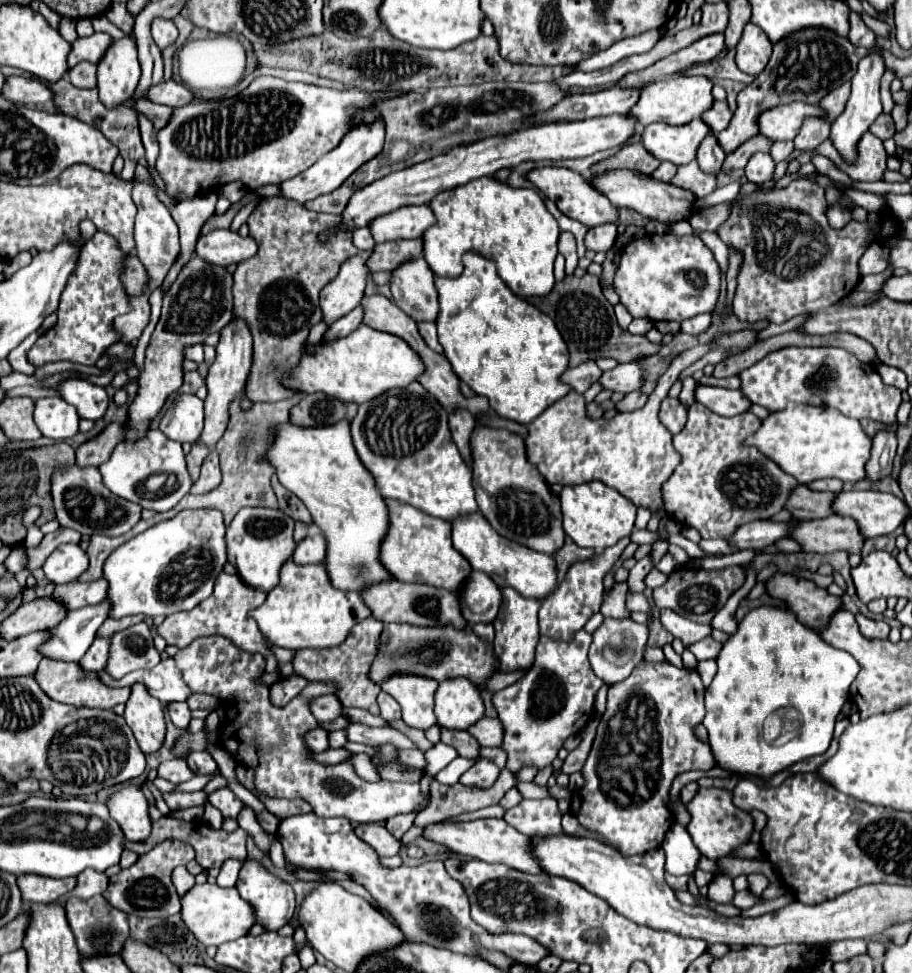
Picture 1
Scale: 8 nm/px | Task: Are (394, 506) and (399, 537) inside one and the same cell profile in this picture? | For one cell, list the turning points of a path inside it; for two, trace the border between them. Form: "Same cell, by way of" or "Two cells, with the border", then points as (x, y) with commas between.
Same cell, by way of (398, 523)

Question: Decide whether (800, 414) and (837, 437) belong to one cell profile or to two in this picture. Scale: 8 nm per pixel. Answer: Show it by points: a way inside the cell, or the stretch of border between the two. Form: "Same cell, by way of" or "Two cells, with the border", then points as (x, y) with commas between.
Same cell, by way of (815, 424)

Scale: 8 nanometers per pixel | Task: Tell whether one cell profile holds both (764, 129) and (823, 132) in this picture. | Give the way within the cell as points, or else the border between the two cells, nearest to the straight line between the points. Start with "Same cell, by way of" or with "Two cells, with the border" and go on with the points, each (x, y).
Two cells, with the border (794, 140), (803, 121), (807, 117), (819, 116), (826, 119)

